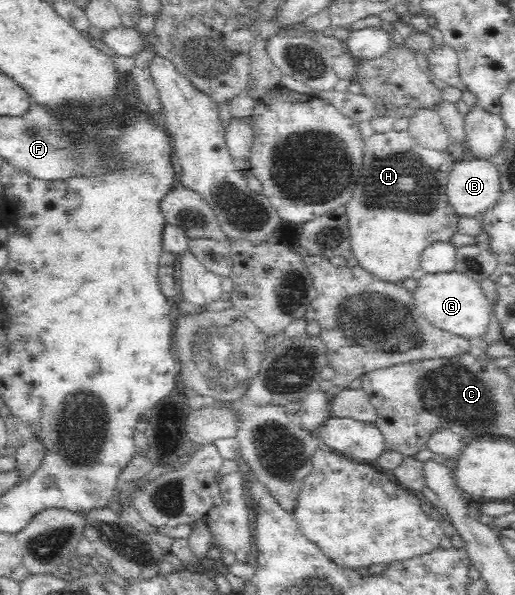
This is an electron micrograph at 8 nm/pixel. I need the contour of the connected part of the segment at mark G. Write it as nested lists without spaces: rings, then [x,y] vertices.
[[[426,272],[417,279],[412,297],[415,309],[442,331],[469,338],[469,341],[476,344],[479,344],[487,331],[491,301],[485,296],[479,283],[460,272],[435,274]]]

